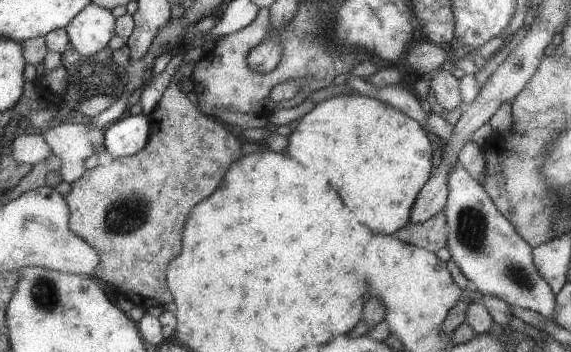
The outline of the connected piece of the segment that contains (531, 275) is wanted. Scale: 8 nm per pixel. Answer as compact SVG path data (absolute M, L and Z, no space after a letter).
M455 161L447 175L446 245L450 258L479 295L501 299L508 306L528 309L555 320L554 293L541 279L532 261L532 248L497 211L481 184Z

